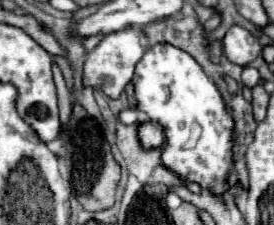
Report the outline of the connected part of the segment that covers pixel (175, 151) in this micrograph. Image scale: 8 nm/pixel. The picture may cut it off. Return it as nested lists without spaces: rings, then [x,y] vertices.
[[[165,42],[155,44],[147,48],[145,56],[137,62],[137,70],[131,82],[135,86],[137,110],[145,112],[147,118],[153,120],[155,124],[161,124],[161,130],[165,132],[167,146],[163,148],[163,154],[161,154],[163,164],[171,172],[181,176],[185,182],[197,182],[201,188],[213,188],[215,180],[225,180],[231,166],[233,118],[227,112],[217,86],[209,80],[209,76],[203,72],[197,60],[189,56],[185,50],[175,48],[171,44],[165,44]]]

